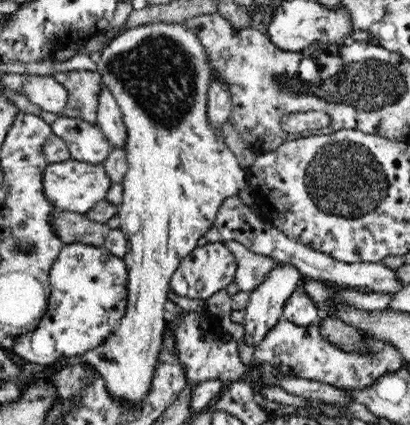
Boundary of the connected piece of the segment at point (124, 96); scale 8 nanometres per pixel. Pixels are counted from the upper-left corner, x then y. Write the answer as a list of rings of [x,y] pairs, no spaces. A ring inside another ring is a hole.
[[[184,22],[181,23],[148,23],[146,25],[138,25],[132,29],[126,29],[114,38],[107,45],[102,55],[96,57],[98,62],[97,71],[102,76],[102,82],[108,85],[108,90],[114,94],[114,98],[118,100],[120,109],[123,113],[123,121],[127,130],[125,140],[125,158],[127,161],[127,170],[123,177],[123,200],[120,203],[120,229],[126,234],[127,251],[123,257],[127,266],[128,281],[127,281],[127,304],[124,315],[116,322],[114,331],[109,333],[109,336],[102,340],[100,345],[93,347],[86,353],[81,353],[78,361],[90,364],[105,383],[106,391],[110,397],[113,397],[123,407],[142,407],[144,399],[148,397],[150,389],[152,389],[152,381],[154,379],[154,371],[158,369],[160,363],[160,356],[162,353],[162,341],[167,323],[164,318],[164,303],[166,303],[166,293],[170,288],[170,280],[174,271],[178,268],[180,261],[186,257],[193,249],[198,246],[198,239],[208,231],[208,228],[215,223],[216,214],[219,210],[219,205],[226,197],[238,194],[242,189],[248,189],[247,172],[248,170],[240,165],[238,156],[232,153],[224,141],[221,131],[215,129],[208,117],[208,89],[213,80],[213,66],[209,61],[209,54],[200,42],[200,37],[189,29]]]

